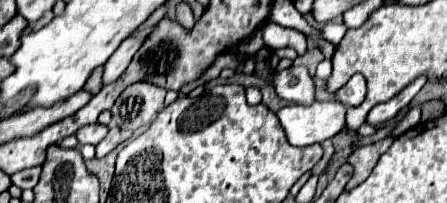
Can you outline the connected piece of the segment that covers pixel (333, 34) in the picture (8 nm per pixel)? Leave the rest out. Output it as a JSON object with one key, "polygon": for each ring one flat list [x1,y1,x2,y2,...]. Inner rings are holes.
{"polygon":[[327,23,327,25,323,27,323,35,325,35,325,39,329,39,329,41,335,43,335,45,343,39,345,31,347,31,345,23]]}

